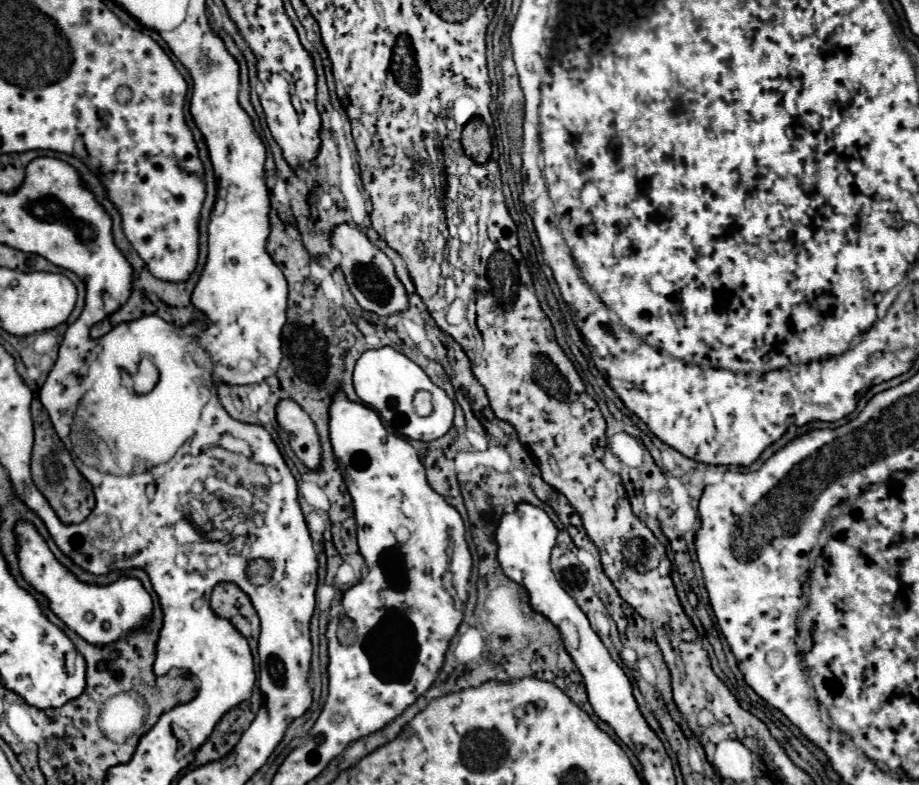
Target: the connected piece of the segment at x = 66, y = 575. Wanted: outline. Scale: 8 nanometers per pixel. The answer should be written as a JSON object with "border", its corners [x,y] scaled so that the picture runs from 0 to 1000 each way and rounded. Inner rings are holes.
{"border":[[[20,666],[17,669],[20,689],[22,689],[22,702],[20,702],[20,715],[26,738],[44,755],[48,755],[54,766],[54,776],[78,801],[83,804],[89,814],[96,819],[124,819],[131,809],[137,804],[159,794],[165,781],[165,763],[155,748],[150,738],[141,735],[131,735],[126,743],[118,748],[107,748],[107,745],[94,745],[87,743],[76,727],[72,727],[54,704],[52,694],[48,687],[39,679],[39,674],[30,666]],[[118,753],[122,758],[118,758]],[[118,773],[118,778],[113,778]]]}

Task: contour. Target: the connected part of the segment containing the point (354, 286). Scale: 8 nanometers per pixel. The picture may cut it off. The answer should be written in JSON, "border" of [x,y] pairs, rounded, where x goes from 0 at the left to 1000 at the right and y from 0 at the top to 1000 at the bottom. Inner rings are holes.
{"border":[[[366,287],[359,299],[361,315],[366,315],[372,322],[370,343],[379,358],[379,366],[383,376],[387,378],[390,389],[398,396],[405,396],[409,401],[427,401],[431,396],[440,396],[444,391],[444,376],[440,363],[433,358],[429,348],[427,332],[398,302],[398,297],[387,287]]]}

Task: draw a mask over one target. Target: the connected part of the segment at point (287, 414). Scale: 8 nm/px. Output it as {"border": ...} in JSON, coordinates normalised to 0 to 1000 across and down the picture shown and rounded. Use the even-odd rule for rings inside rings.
{"border":[[[305,508],[300,516],[303,541],[313,552],[316,569],[322,582],[337,597],[346,597],[348,592],[348,559],[339,534],[335,526],[318,508]]]}

